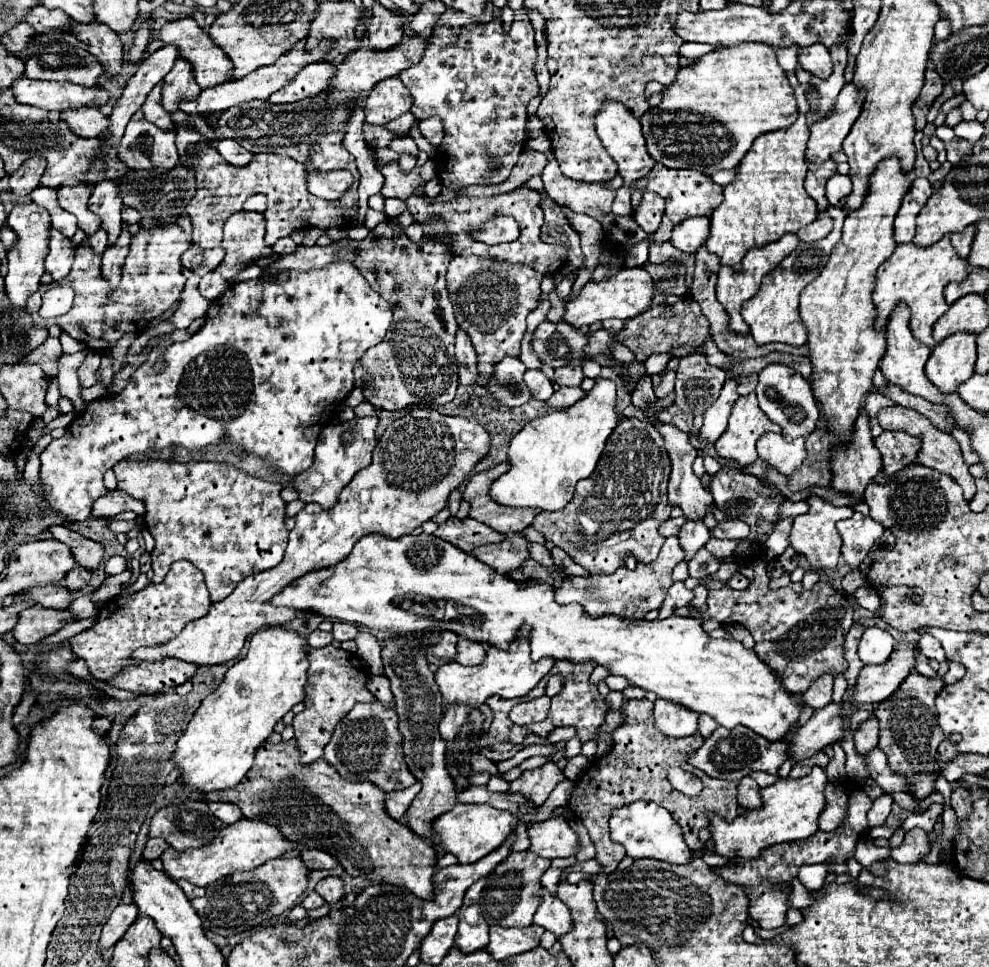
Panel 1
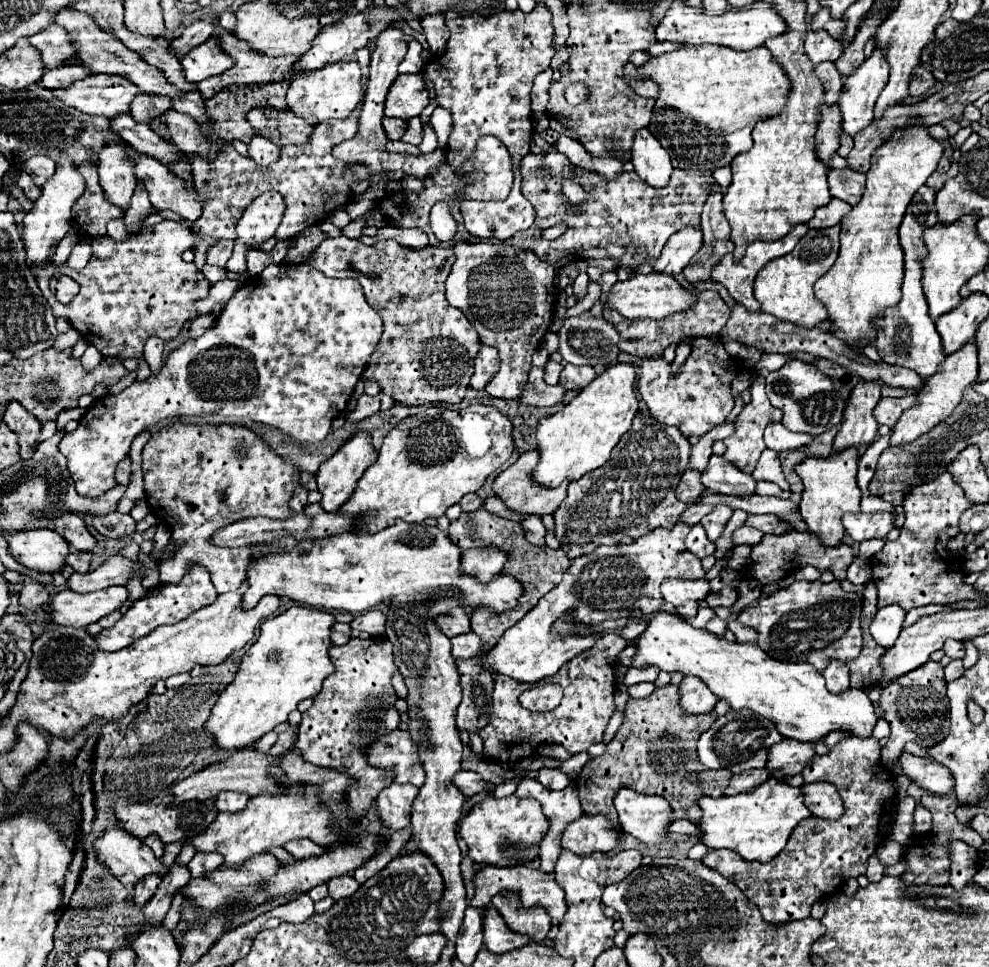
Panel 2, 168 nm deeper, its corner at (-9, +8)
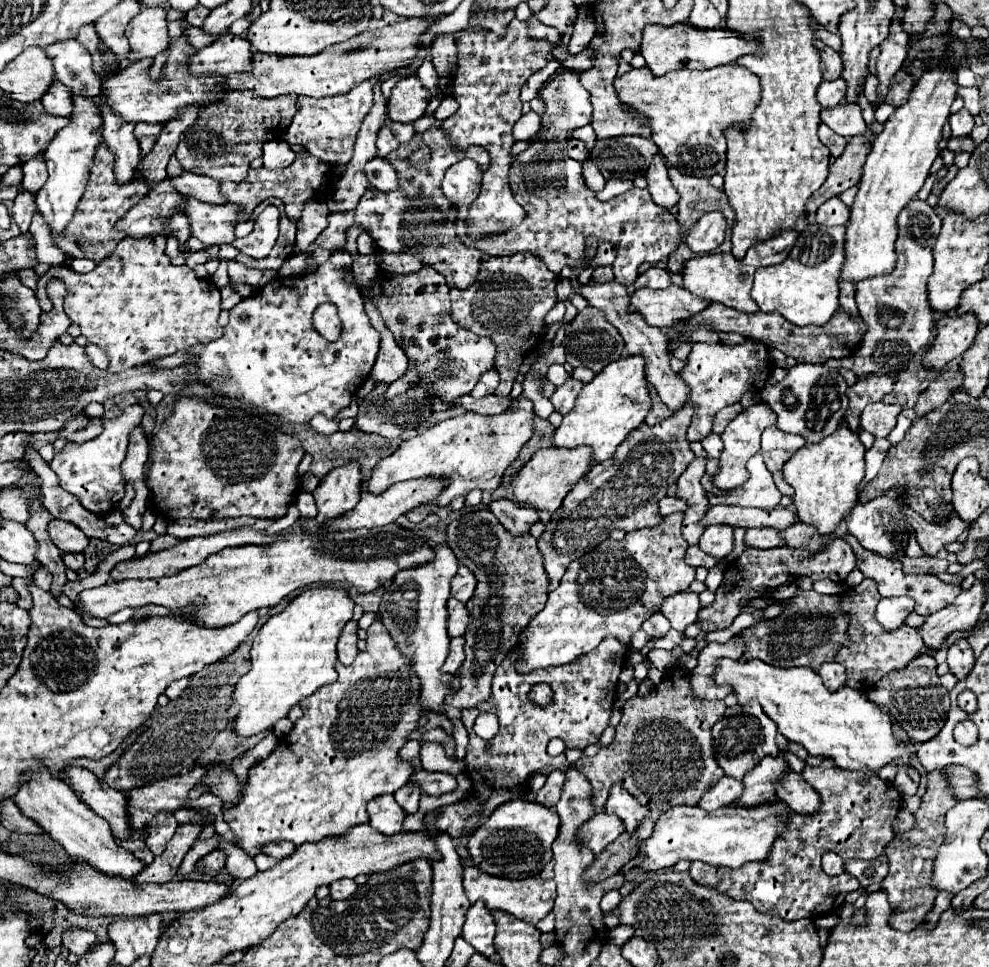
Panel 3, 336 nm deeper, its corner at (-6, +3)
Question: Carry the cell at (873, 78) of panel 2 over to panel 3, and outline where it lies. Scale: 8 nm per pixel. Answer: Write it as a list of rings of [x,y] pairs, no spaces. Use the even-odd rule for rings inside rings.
[[[892,21],[890,35],[880,43],[880,57],[876,61],[876,79],[878,79],[878,105],[884,103],[884,97],[890,89],[894,73],[902,67],[908,51],[908,35],[900,27],[900,21]]]

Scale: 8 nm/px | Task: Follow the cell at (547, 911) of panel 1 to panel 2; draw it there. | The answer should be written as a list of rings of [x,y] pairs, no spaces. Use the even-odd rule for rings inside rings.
[[[483,866],[477,870],[475,878],[473,878],[473,886],[475,886],[475,894],[469,902],[469,906],[473,908],[485,908],[491,898],[499,892],[515,892],[521,898],[521,904],[525,906],[525,910],[541,906],[545,908],[545,912],[555,920],[563,920],[565,912],[567,912],[567,904],[565,904],[565,894],[561,890],[561,886],[555,882],[553,872],[543,872],[543,870],[533,870],[527,866],[513,866],[513,868],[499,868],[499,866]]]

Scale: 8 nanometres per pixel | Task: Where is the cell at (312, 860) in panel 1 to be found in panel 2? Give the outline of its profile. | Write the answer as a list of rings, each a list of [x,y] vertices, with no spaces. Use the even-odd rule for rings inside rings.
[[[295,840],[295,842],[289,842],[289,844],[285,844],[283,846],[295,860],[299,860],[299,858],[309,858],[309,856],[313,856],[313,854],[321,854],[321,850],[323,848],[319,848],[315,842],[311,842],[311,840]]]

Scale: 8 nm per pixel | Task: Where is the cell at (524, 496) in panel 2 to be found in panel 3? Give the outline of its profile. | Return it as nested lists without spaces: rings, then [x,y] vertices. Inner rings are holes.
[[[556,447],[538,449],[532,459],[512,477],[512,489],[514,489],[514,501],[522,505],[530,505],[538,511],[550,511],[554,513],[560,509],[566,493],[572,489],[572,485],[586,475],[590,469],[590,451],[588,447],[578,447],[572,451],[556,451]]]

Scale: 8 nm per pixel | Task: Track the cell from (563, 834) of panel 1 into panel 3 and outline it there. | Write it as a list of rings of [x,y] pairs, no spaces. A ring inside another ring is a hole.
[[[598,813],[580,827],[576,839],[582,845],[590,845],[594,855],[600,855],[620,833],[624,833],[624,823],[616,815]]]

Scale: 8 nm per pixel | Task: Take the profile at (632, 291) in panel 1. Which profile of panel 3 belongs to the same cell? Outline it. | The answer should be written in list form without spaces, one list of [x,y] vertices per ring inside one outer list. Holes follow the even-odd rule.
[[[670,285],[668,289],[636,289],[630,295],[630,311],[640,313],[652,327],[670,327],[708,307],[710,301],[694,297],[688,289]]]

